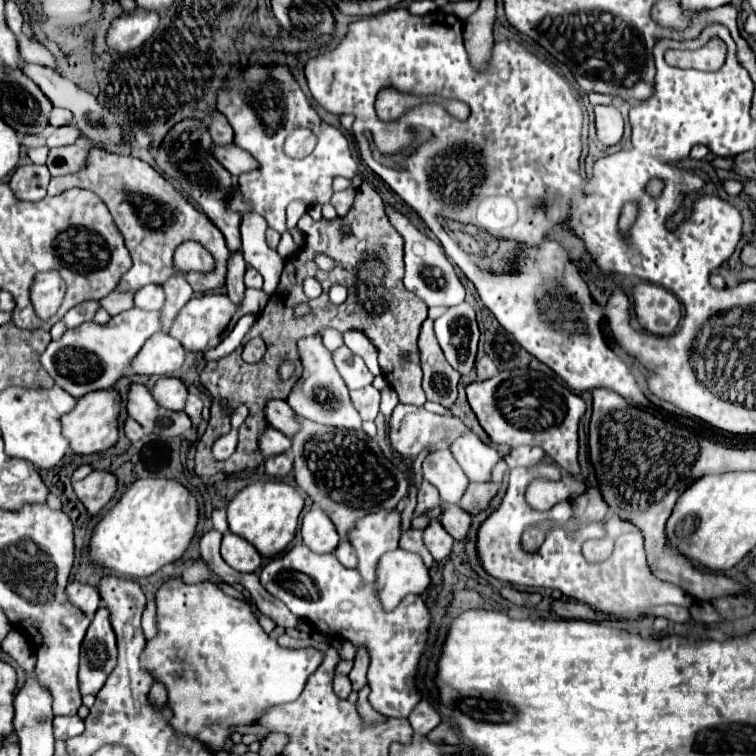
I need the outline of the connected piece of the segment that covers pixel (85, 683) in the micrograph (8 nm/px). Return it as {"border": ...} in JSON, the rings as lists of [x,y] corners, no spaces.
{"border":[[[100,607],[86,631],[80,653],[80,693],[96,695],[116,667],[116,635],[110,625],[110,613]]]}

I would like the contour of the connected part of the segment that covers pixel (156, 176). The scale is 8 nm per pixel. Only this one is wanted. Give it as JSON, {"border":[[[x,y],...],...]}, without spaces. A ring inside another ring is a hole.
{"border":[[[90,149],[90,157],[86,161],[86,167],[74,175],[64,177],[52,177],[48,185],[48,195],[58,195],[66,189],[80,187],[94,191],[110,209],[116,227],[120,229],[124,243],[132,255],[132,269],[122,277],[118,283],[118,291],[134,289],[154,283],[162,285],[166,283],[174,273],[174,251],[184,241],[196,241],[202,247],[208,249],[208,253],[214,257],[214,269],[208,273],[186,273],[188,283],[196,293],[206,293],[224,287],[226,279],[226,267],[228,267],[228,247],[224,241],[224,235],[214,227],[214,223],[198,211],[180,191],[172,187],[156,169],[152,169],[146,161],[140,161],[136,157],[116,155],[108,153],[104,149]]]}

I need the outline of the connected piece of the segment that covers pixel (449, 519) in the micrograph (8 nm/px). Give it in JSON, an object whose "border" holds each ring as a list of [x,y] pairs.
{"border":[[[446,505],[440,521],[442,521],[444,529],[446,529],[456,541],[466,539],[468,533],[470,533],[470,529],[472,529],[472,517],[470,517],[466,511],[462,511],[460,507],[456,507],[456,505]]]}

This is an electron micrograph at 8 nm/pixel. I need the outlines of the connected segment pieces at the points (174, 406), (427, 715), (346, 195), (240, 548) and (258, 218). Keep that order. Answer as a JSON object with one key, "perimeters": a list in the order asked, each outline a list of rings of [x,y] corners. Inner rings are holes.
{"perimeters":[[[[160,377],[156,381],[156,385],[152,387],[152,397],[164,409],[182,411],[184,403],[186,403],[186,397],[188,397],[188,389],[186,389],[186,385],[180,379]]],[[[422,699],[418,703],[418,707],[412,711],[412,715],[408,717],[408,721],[410,721],[414,733],[426,735],[440,723],[440,713],[432,707],[432,703],[428,699]]],[[[350,187],[344,191],[335,192],[330,200],[330,203],[335,208],[337,214],[340,217],[344,217],[344,215],[346,215],[346,213],[350,210],[355,196],[356,190]]],[[[230,531],[224,533],[220,555],[232,569],[236,569],[240,573],[254,573],[262,565],[260,553],[248,541],[240,539],[238,535],[234,535]]],[[[250,213],[250,217],[246,215],[240,225],[244,261],[264,277],[264,291],[272,295],[280,283],[284,259],[274,249],[268,247],[264,239],[266,229],[268,229],[268,223],[264,221],[262,215],[256,215],[256,213]]]]}

